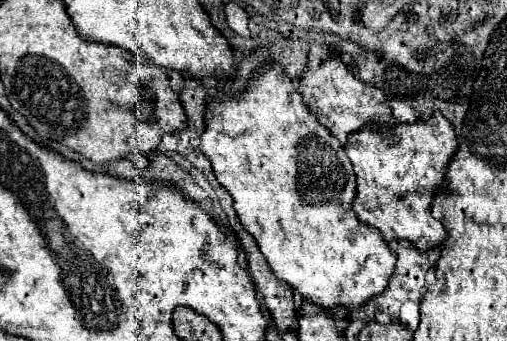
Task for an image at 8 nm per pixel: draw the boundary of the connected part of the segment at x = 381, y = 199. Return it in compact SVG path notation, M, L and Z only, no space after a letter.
M433 113L427 123L419 119L413 125L399 123L395 127L365 127L359 133L353 133L349 137L347 157L351 159L357 177L357 195L353 201L353 211L357 213L357 219L369 227L379 229L385 241L405 239L423 253L443 245L447 233L443 225L433 219L431 205L435 193L445 185L445 169L455 151L457 151L457 139L453 125L441 113Z

